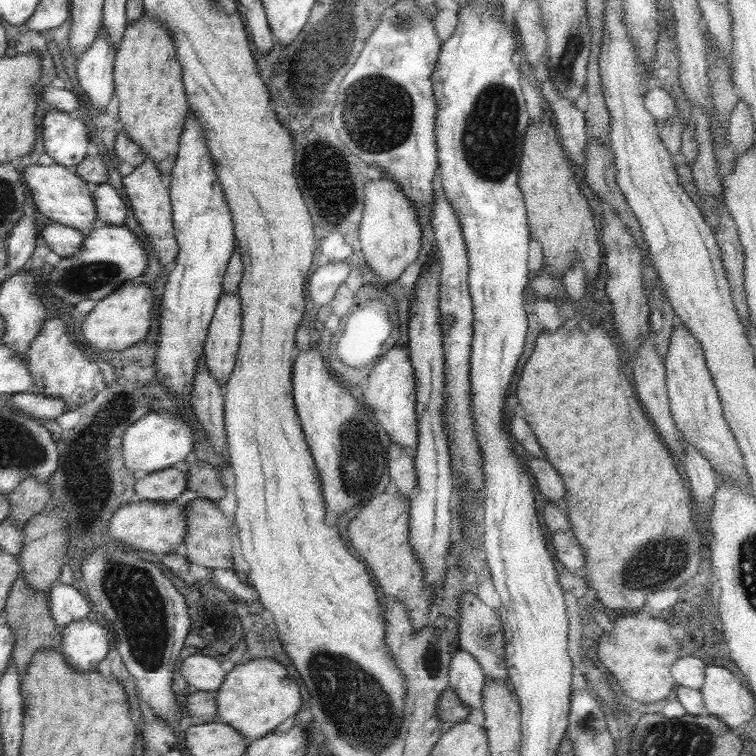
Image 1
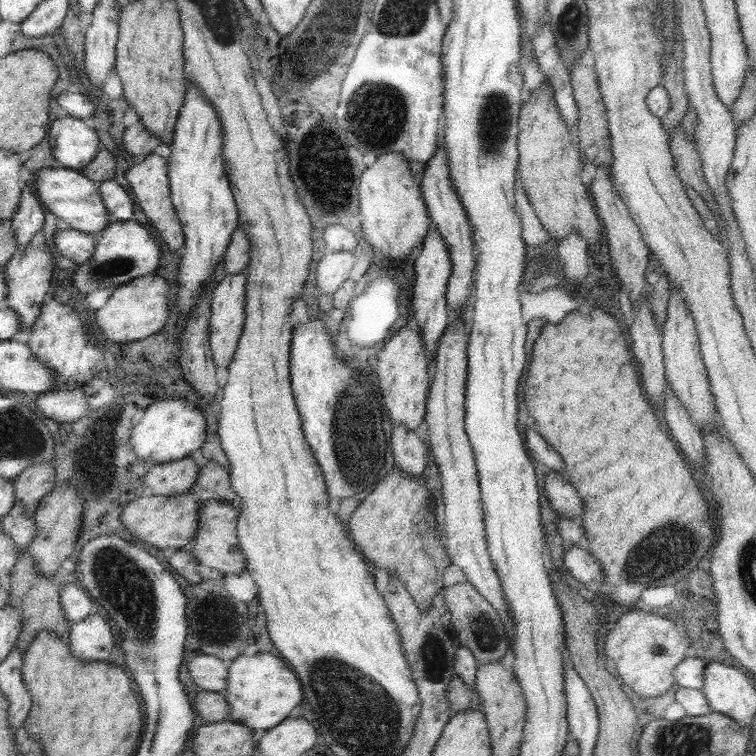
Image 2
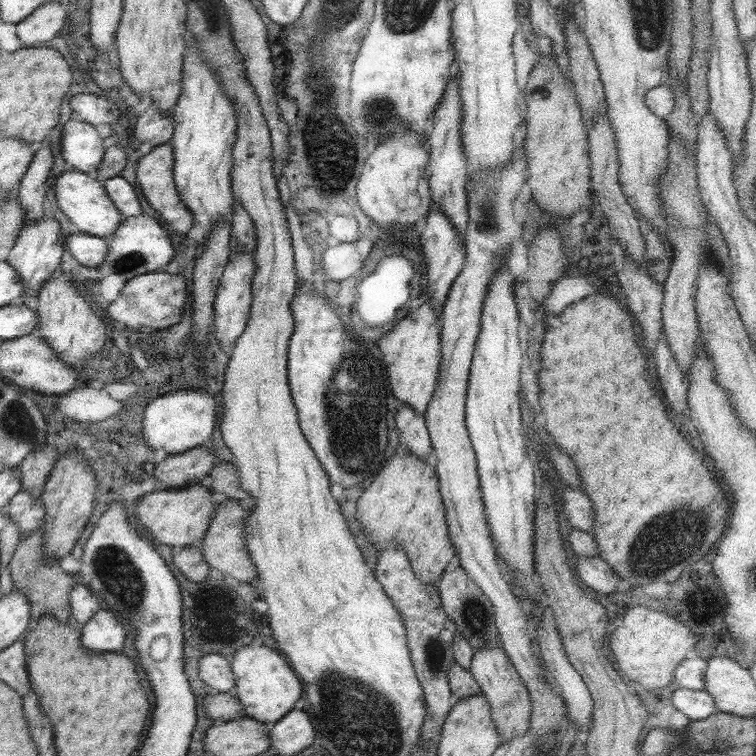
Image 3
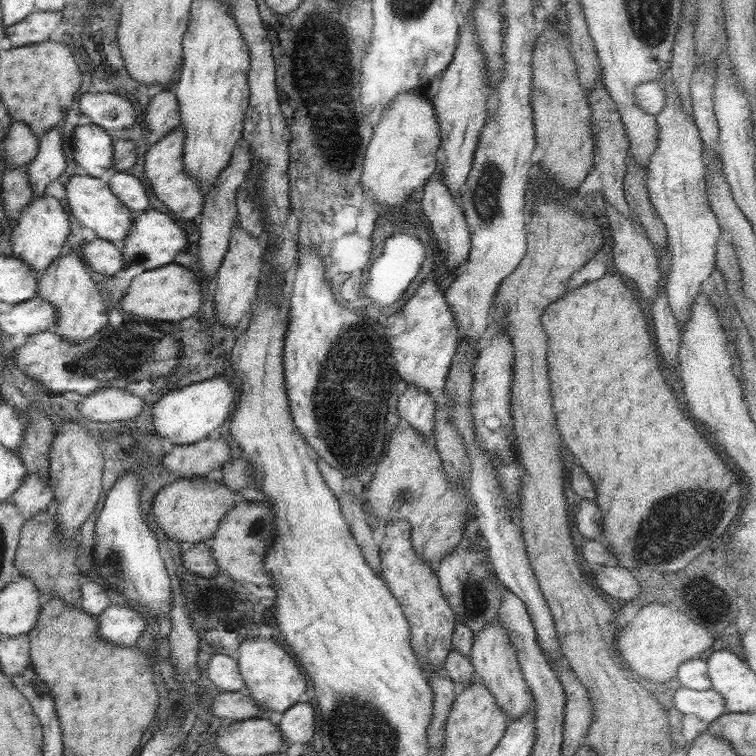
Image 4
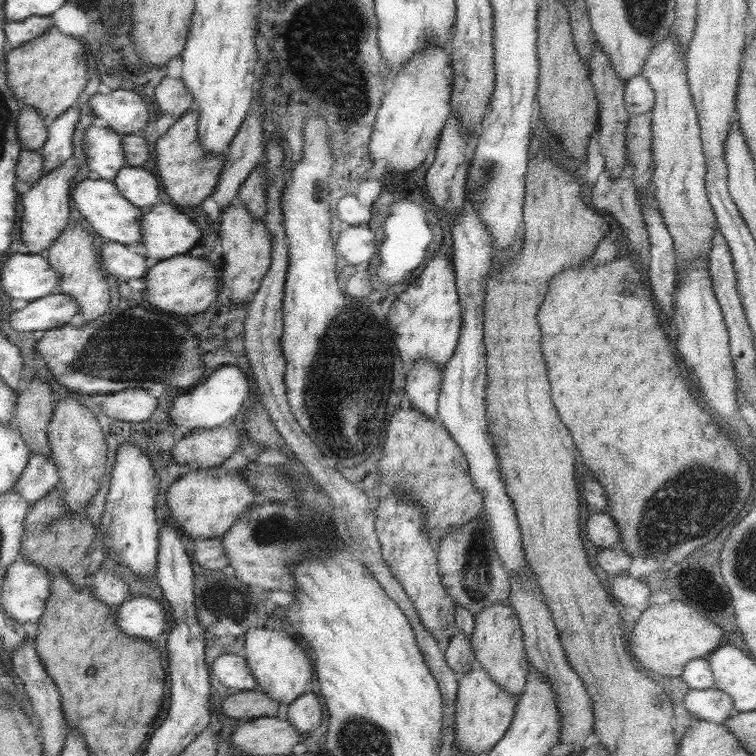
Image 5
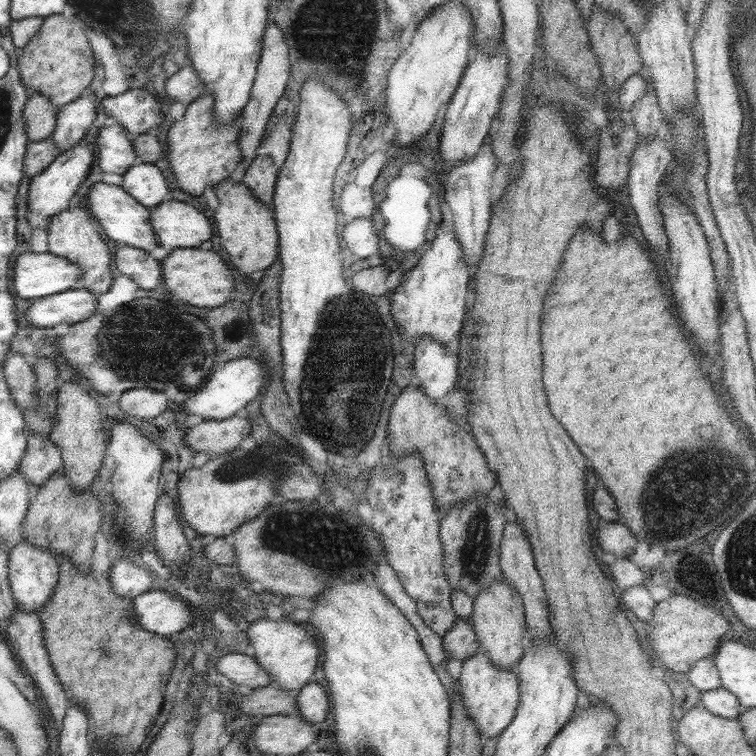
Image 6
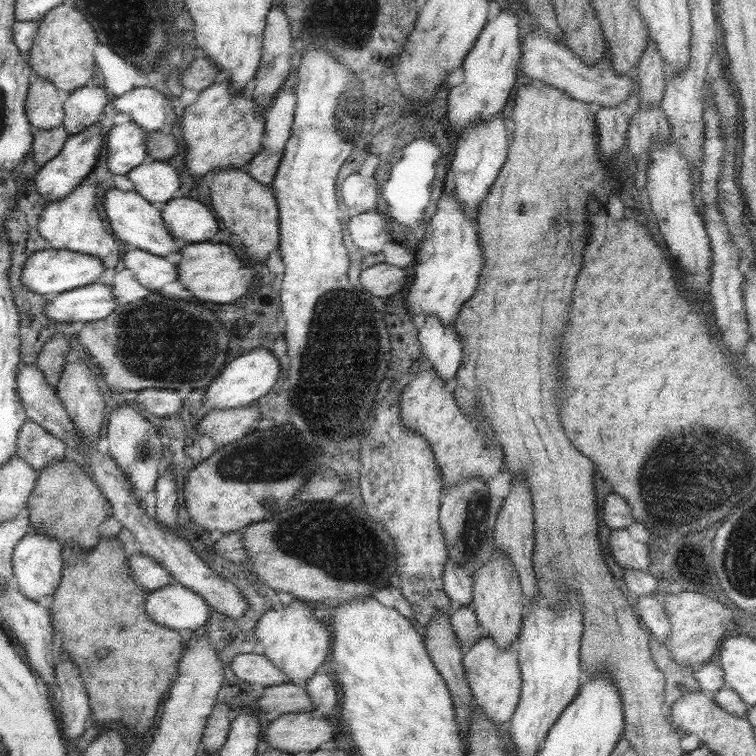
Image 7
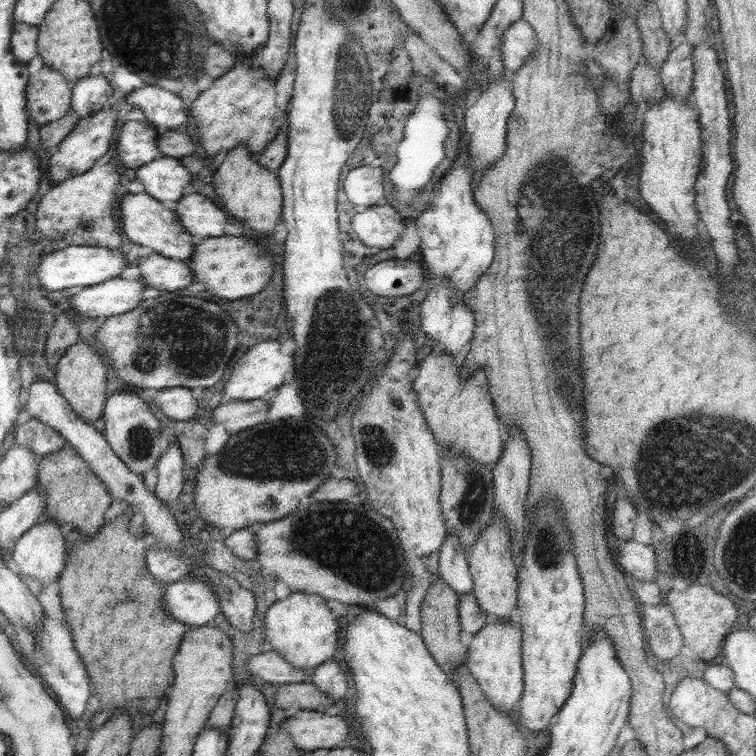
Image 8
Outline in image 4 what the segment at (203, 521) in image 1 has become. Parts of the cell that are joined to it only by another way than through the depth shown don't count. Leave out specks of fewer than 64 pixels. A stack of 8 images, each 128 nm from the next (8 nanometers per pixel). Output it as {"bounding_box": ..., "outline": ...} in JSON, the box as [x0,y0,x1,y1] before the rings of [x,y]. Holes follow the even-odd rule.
{"bounding_box":[209,499,275,588],"outline":[[[238,499],[225,514],[222,514],[217,528],[209,539],[211,542],[209,551],[217,565],[217,573],[229,576],[233,582],[241,582],[241,584],[254,587],[273,588],[271,577],[267,575],[263,567],[263,554],[267,554],[267,546],[271,544],[273,537],[275,536],[272,514],[267,505],[255,505],[252,502]]]}

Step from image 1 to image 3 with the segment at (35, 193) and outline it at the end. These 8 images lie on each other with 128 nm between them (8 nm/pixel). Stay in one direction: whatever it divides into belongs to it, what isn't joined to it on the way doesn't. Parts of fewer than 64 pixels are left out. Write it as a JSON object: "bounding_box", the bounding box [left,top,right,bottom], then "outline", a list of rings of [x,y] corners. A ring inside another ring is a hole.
{"bounding_box":[53,170,121,239],"outline":[[[71,170],[61,172],[53,178],[53,198],[55,206],[67,217],[67,220],[85,235],[109,239],[116,226],[121,222],[121,215],[107,196],[101,182],[85,173]]]}

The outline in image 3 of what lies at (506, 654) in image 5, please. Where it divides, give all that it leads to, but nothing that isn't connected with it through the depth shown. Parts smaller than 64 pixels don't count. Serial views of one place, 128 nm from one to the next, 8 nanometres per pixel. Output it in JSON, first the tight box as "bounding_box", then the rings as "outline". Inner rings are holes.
{"bounding_box":[452,634,530,744],"outline":[[[459,634],[452,639],[452,660],[463,670],[469,671],[480,689],[481,696],[487,701],[490,708],[490,719],[497,731],[499,744],[518,736],[523,739],[528,732],[530,697],[517,671],[507,661],[507,655],[500,647],[474,652],[469,643]]]}

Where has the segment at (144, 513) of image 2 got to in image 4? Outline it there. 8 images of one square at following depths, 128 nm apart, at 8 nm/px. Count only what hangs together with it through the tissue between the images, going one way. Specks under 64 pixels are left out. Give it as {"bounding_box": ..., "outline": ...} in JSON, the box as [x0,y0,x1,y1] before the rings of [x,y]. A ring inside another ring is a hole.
{"bounding_box":[149,475,237,543],"outline":[[[195,475],[187,479],[175,479],[166,484],[153,496],[149,506],[149,522],[156,533],[176,543],[199,543],[212,537],[222,514],[225,514],[237,498],[234,492],[220,482],[208,481],[204,476]]]}

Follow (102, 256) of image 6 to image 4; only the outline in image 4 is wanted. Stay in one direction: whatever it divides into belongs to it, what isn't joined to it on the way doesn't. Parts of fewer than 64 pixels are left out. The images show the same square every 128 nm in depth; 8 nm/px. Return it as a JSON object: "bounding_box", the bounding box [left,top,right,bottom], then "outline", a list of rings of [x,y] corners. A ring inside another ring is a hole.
{"bounding_box":[36,249,107,344],"outline":[[[64,249],[59,258],[37,276],[36,297],[48,302],[55,311],[55,326],[53,331],[65,342],[81,344],[94,334],[97,334],[107,324],[106,307],[103,305],[97,278],[88,270],[82,261],[79,251]]]}

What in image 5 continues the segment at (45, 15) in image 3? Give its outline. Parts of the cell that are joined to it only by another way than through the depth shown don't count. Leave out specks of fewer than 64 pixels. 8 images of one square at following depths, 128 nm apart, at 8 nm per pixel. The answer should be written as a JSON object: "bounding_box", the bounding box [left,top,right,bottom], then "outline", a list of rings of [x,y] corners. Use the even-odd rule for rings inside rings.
{"bounding_box":[2,16,53,48],"outline":[[[31,16],[19,22],[6,22],[2,26],[5,44],[7,48],[17,48],[24,42],[41,36],[46,30],[50,29],[50,26],[53,26],[50,16]]]}

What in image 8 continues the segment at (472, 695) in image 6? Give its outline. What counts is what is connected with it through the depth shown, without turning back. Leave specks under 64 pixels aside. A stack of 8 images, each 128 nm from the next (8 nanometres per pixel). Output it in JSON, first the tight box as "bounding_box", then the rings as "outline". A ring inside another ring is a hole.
{"bounding_box":[466,620,522,712],"outline":[[[489,620],[471,637],[466,649],[466,670],[497,712],[508,712],[522,694],[520,634],[519,628],[511,620],[507,623]]]}

